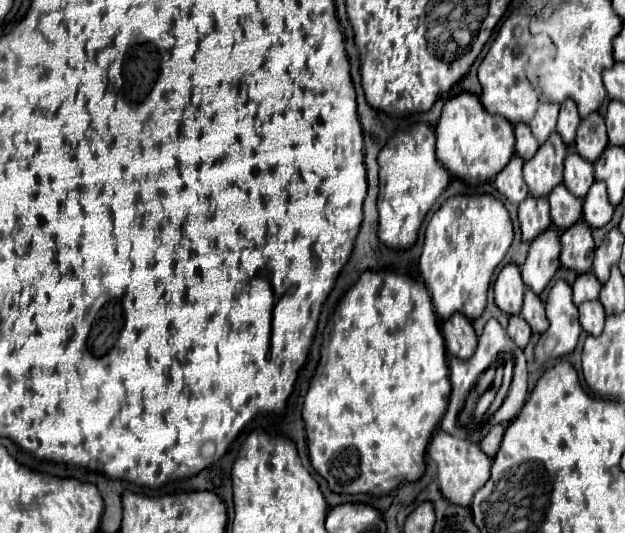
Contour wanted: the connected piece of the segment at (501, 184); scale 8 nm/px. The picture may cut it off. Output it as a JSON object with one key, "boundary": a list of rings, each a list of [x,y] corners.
{"boundary":[[[514,155],[510,163],[494,177],[494,187],[510,203],[520,203],[528,197],[528,187],[522,179],[522,167],[524,167],[524,159],[518,159],[518,155]]]}

